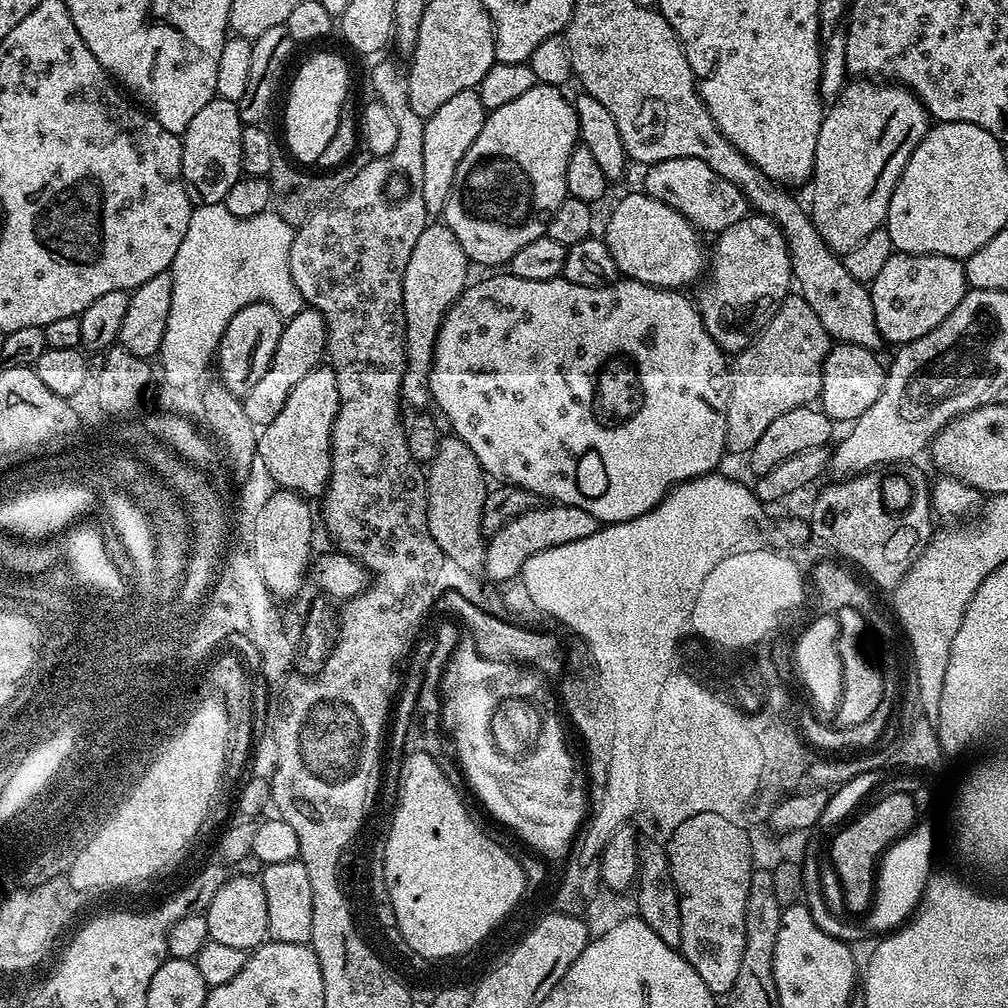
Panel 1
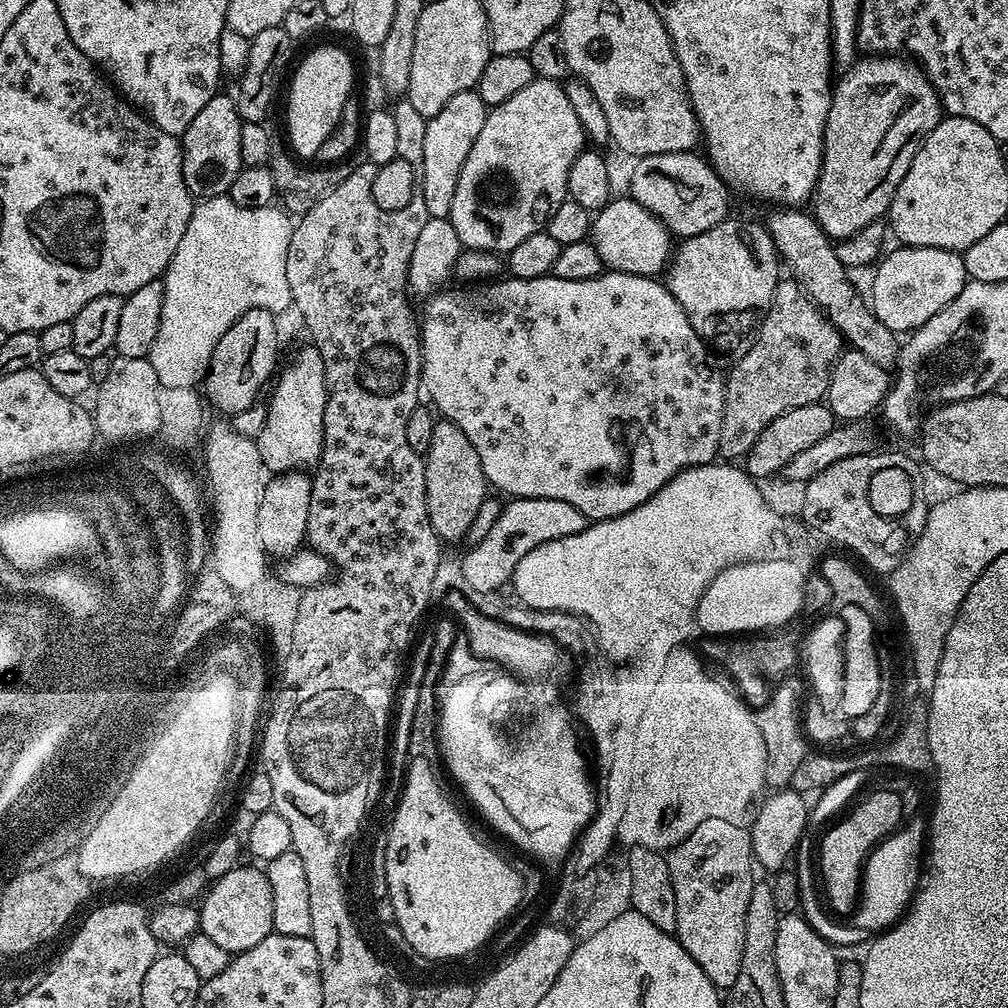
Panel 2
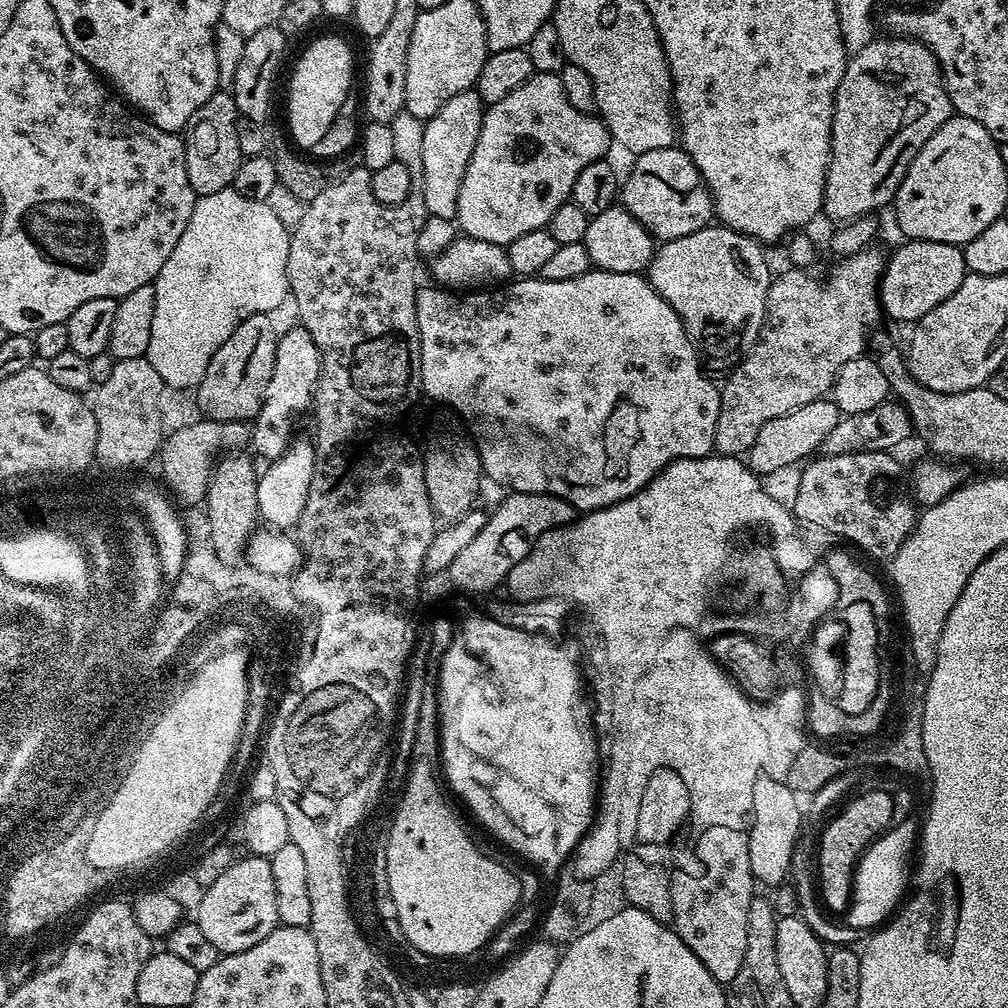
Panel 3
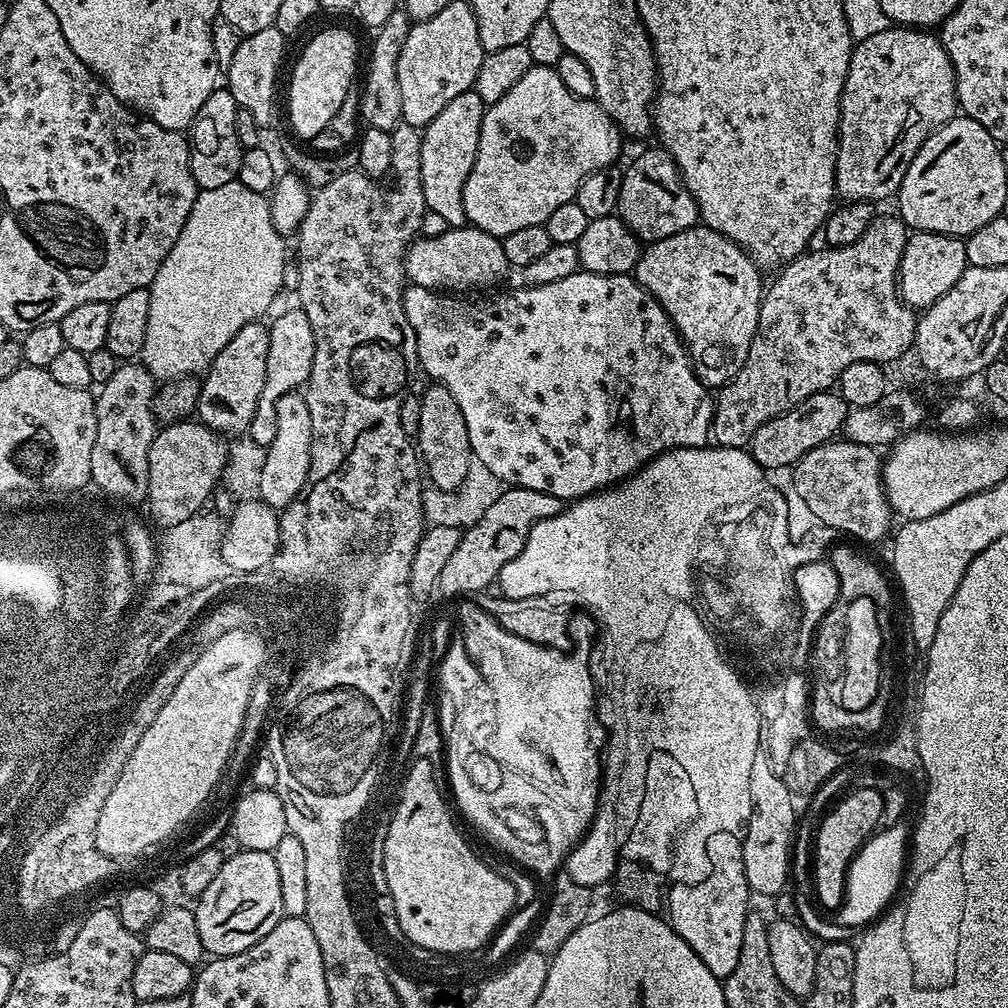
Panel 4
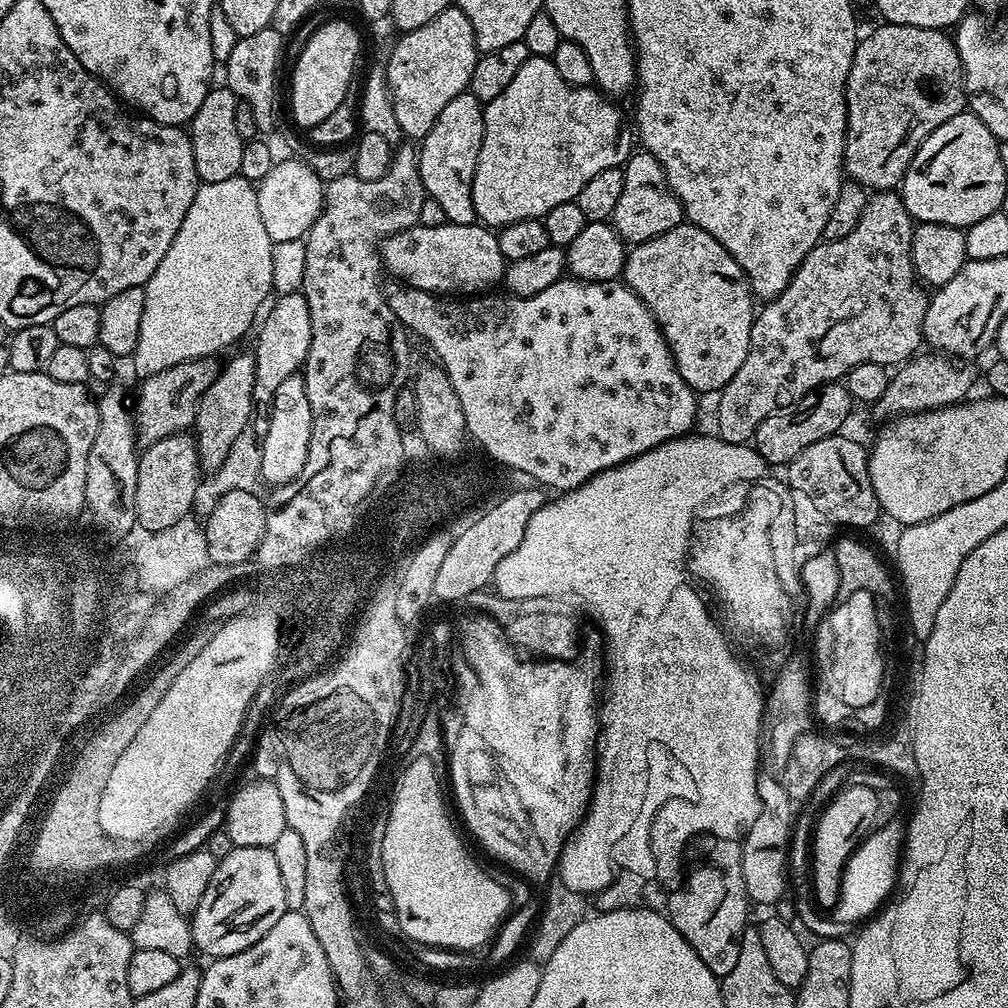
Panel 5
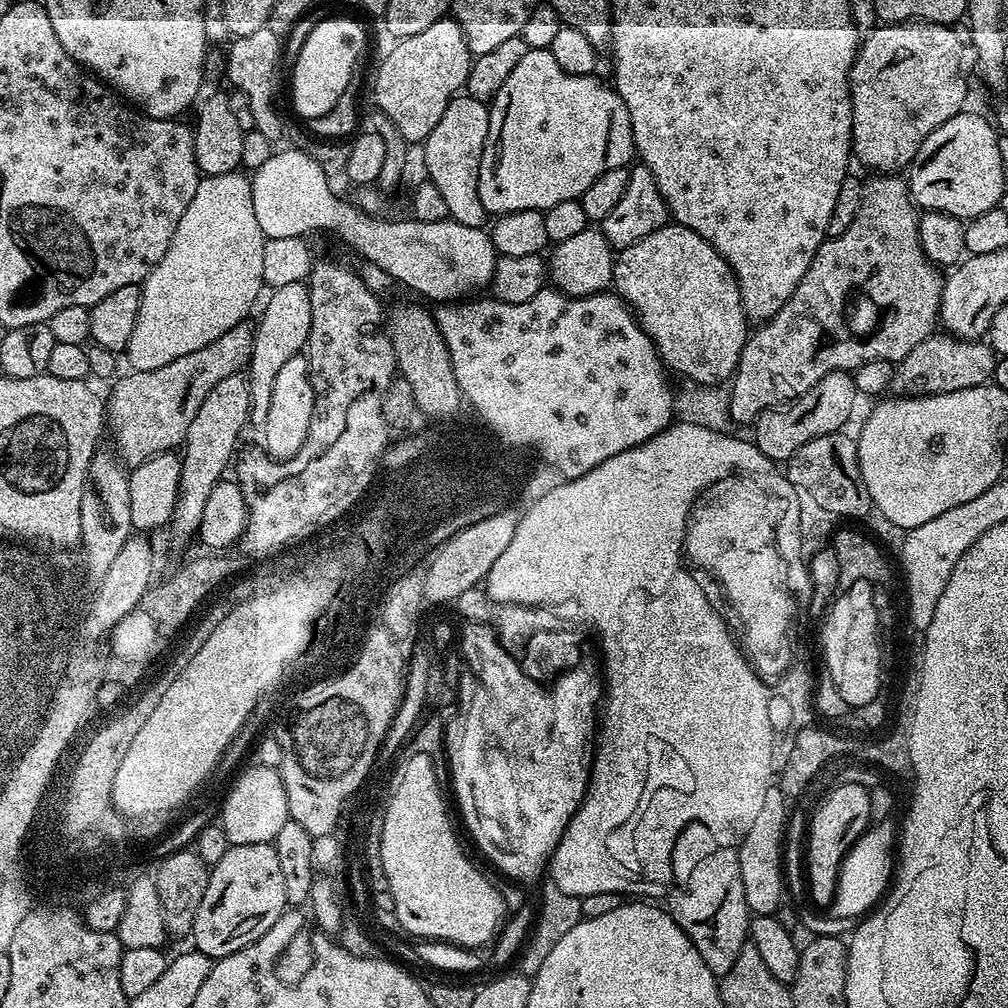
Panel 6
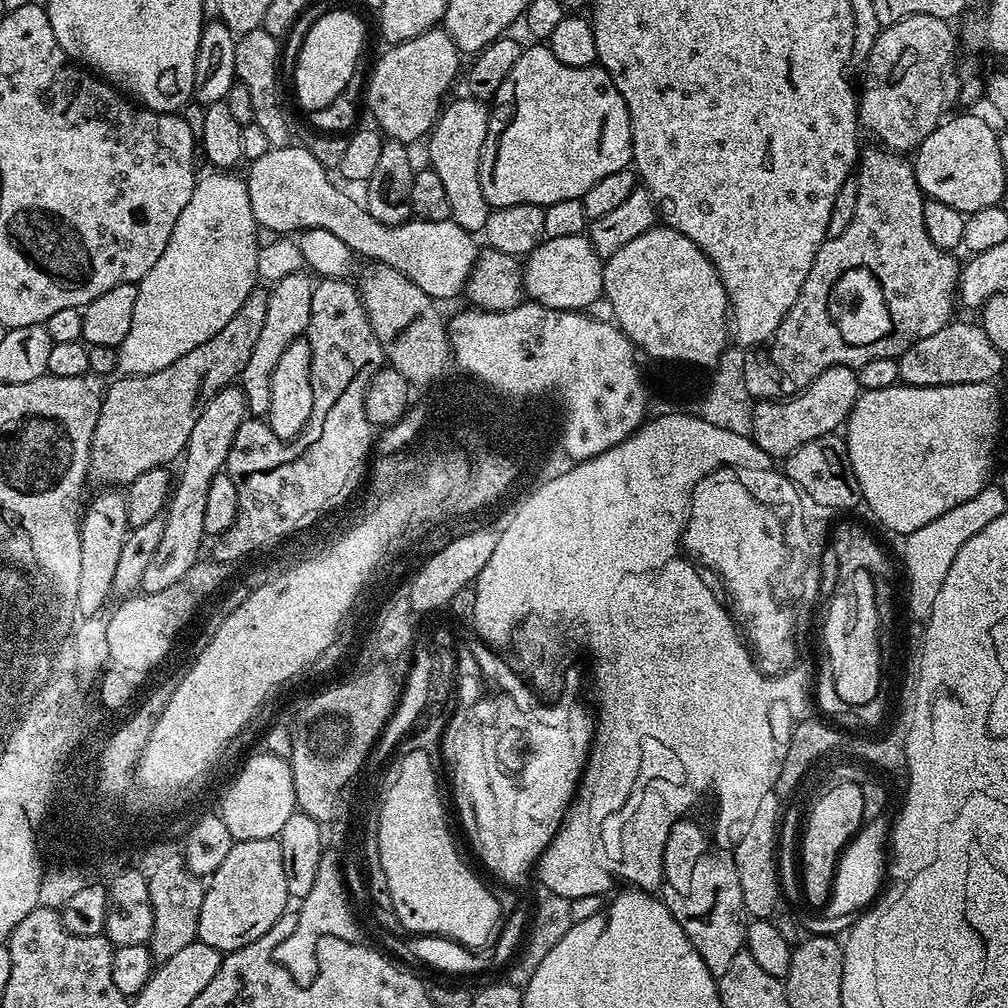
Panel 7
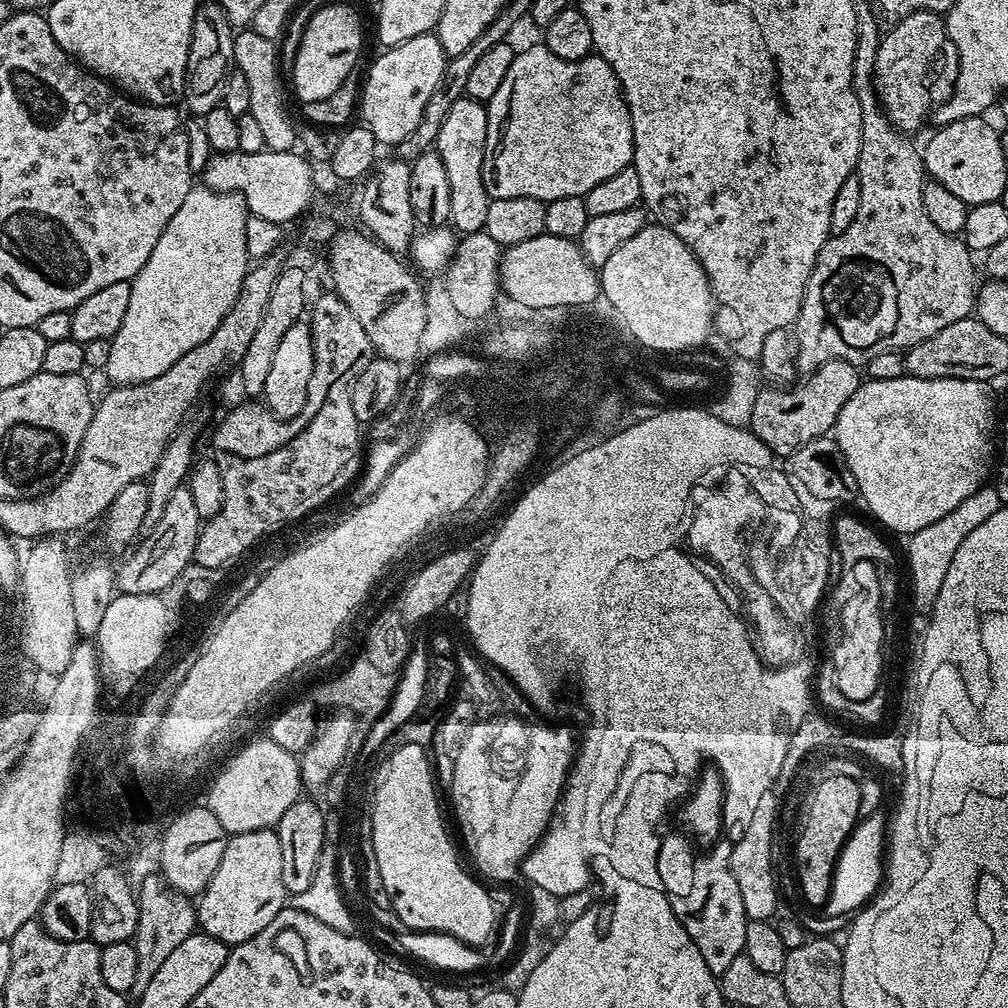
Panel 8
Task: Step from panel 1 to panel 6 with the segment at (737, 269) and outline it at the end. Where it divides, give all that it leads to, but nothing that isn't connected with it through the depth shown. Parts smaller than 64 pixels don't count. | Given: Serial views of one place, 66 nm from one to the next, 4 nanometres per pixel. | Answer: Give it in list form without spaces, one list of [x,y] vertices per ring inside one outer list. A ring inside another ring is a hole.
[[[669,222],[654,230],[654,234],[646,234],[646,238],[634,242],[634,246],[619,249],[612,288],[632,309],[642,330],[654,342],[656,353],[673,373],[689,376],[696,386],[723,385],[735,376],[744,343],[750,335],[750,320],[744,315],[744,303],[732,267],[702,234],[694,234],[694,230],[686,226]]]

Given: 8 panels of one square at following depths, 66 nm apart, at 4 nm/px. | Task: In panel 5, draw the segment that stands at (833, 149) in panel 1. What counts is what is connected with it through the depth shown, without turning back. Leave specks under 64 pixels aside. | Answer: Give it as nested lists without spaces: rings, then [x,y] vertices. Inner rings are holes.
[[[887,22],[881,25],[857,43],[846,86],[848,137],[844,147],[844,171],[847,179],[869,190],[895,189],[924,139],[938,130],[942,122],[950,122],[950,118],[966,108],[964,72],[960,68],[956,41],[947,31]]]

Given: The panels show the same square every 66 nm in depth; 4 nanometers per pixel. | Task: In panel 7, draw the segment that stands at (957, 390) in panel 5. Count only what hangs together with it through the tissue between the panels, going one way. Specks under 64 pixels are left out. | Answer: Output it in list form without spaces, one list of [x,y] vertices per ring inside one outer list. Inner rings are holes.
[[[950,322],[946,326],[942,326],[942,330],[938,330],[935,334],[930,334],[930,338],[922,338],[918,342],[914,342],[914,346],[910,346],[902,355],[899,356],[900,362],[900,380],[910,386],[942,386],[943,384],[987,384],[995,381],[996,375],[1004,368],[1004,360],[1006,360],[1005,353],[998,350],[998,346],[994,346],[994,342],[990,342],[990,338],[986,338],[986,330],[981,328],[979,323],[972,322],[972,324],[956,324],[957,322]]]

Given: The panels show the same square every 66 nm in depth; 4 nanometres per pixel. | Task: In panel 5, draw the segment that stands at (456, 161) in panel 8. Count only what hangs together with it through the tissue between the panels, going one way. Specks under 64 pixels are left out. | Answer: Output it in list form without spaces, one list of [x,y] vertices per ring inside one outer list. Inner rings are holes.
[[[472,91],[458,94],[438,114],[438,122],[430,126],[430,134],[419,141],[420,177],[427,199],[442,206],[442,214],[449,224],[477,223],[472,183],[478,166],[478,154],[484,137],[484,105],[474,98]]]

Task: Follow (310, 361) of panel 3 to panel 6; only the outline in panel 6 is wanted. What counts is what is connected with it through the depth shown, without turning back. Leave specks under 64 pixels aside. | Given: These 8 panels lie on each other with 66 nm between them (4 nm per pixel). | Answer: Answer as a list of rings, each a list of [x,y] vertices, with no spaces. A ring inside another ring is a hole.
[[[305,281],[287,283],[267,293],[263,301],[264,313],[260,321],[255,321],[256,337],[254,350],[246,369],[246,379],[250,390],[251,423],[262,426],[266,422],[266,414],[270,414],[270,394],[274,391],[274,377],[282,370],[290,358],[301,355],[305,351],[312,335],[312,311],[310,310],[310,294]]]

